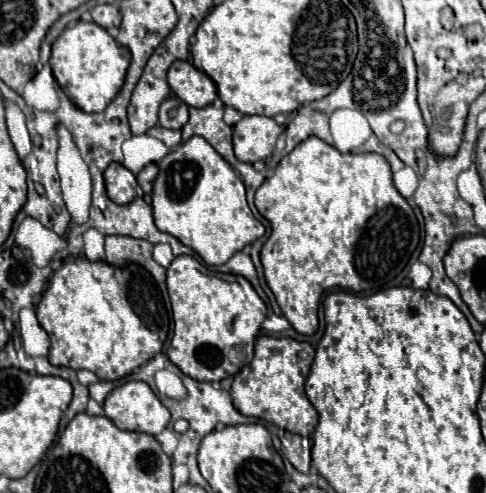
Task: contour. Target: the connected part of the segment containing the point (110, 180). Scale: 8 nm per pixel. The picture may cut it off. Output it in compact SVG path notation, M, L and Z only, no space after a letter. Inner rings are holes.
M110 163L104 171L104 183L108 197L114 203L130 203L136 197L136 177L122 163Z

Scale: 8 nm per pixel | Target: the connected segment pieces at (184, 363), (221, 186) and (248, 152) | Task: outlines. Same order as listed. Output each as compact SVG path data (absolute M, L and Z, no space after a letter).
M190 255L176 257L168 267L168 295L174 317L174 337L168 347L168 359L196 381L218 383L236 375L242 365L230 361L230 349L242 345L246 363L252 359L254 343L266 317L266 305L248 279L232 273L210 271Z
M192 137L180 143L178 149L170 151L160 161L160 175L156 177L152 191L152 207L156 227L168 235L174 235L184 245L192 247L208 265L226 263L234 253L242 251L246 245L254 243L258 237L264 235L264 225L252 215L246 203L246 191L240 175L206 139L200 137Z
M244 115L234 125L234 153L240 161L254 163L272 155L282 127L264 115Z

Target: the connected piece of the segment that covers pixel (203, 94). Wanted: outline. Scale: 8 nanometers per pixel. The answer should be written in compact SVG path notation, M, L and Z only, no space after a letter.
M176 61L168 69L170 89L190 107L206 107L218 97L214 81L188 61Z

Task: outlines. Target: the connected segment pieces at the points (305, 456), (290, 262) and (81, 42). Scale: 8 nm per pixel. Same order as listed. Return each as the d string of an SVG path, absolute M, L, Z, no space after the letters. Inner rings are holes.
M286 432L281 438L281 454L300 472L307 473L311 465L311 442L307 437Z
M308 137L304 139L292 153L288 153L286 157L280 159L280 163L274 169L274 175L268 177L258 189L256 189L256 201L254 205L258 207L258 211L272 223L272 233L268 237L268 241L262 247L260 259L264 265L264 277L268 287L272 289L272 293L276 295L276 301L282 309L282 315L292 323L292 327L302 333L302 335L312 335L318 329L318 301L322 297L324 291L332 289L332 287L342 287L342 289L350 289L354 293L370 293L370 291L380 291L386 289L386 285L406 267L412 251L418 247L418 221L414 215L414 209L408 205L408 201L396 191L394 183L392 183L392 169L390 163L380 155L380 153L340 153L336 147L324 143L318 137Z
M78 21L62 31L62 35L52 45L50 57L54 79L60 89L70 97L74 107L86 113L104 111L106 105L118 95L124 85L124 77L130 65L130 55L124 53L124 47L116 43L108 31L96 23Z

